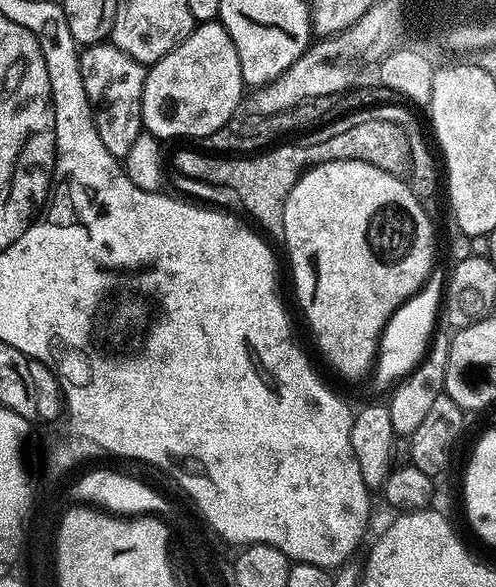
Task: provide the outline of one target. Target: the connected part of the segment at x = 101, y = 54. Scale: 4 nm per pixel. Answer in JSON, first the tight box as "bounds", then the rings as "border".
{"bounds":[78,41,147,160],"border":[[[109,41],[99,42],[96,46],[85,47],[79,53],[78,67],[82,73],[82,83],[86,98],[90,102],[90,109],[94,112],[96,132],[100,132],[100,140],[108,152],[119,160],[124,160],[128,154],[128,148],[136,142],[136,136],[144,133],[142,124],[142,97],[144,96],[144,80],[146,79],[147,67],[136,61],[132,56],[120,52]]]}

